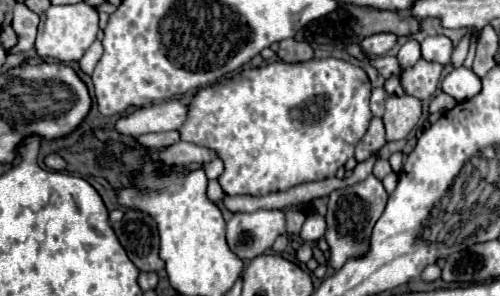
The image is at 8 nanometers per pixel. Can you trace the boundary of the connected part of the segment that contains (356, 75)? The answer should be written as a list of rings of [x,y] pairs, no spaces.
[[[324,58],[302,64],[272,62],[262,68],[236,72],[222,82],[198,90],[190,104],[188,120],[180,128],[180,136],[182,140],[208,146],[220,154],[226,170],[218,180],[228,196],[264,196],[272,190],[288,190],[302,182],[334,176],[336,170],[354,156],[354,146],[368,130],[372,120],[368,108],[371,92],[372,86],[366,72],[346,60]]]

